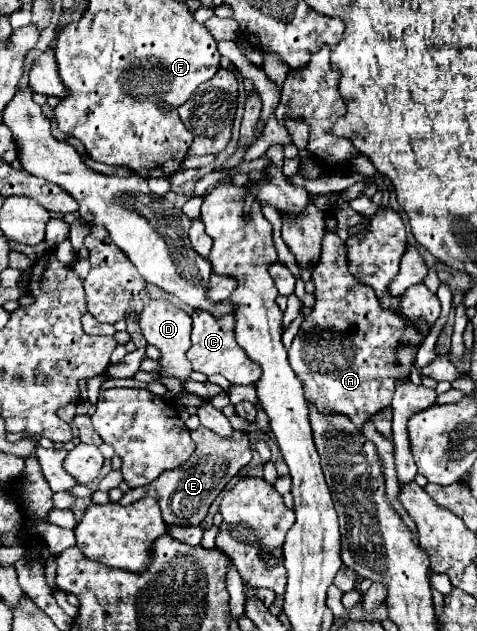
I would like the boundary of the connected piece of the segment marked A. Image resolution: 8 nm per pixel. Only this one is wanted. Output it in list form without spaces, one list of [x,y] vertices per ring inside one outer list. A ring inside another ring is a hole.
[[[324,233],[322,255],[318,265],[314,267],[312,281],[316,285],[316,305],[312,309],[312,315],[306,317],[306,321],[302,323],[302,329],[294,339],[292,347],[288,349],[288,361],[304,383],[304,395],[308,401],[316,403],[320,411],[346,413],[356,423],[356,427],[362,427],[366,419],[390,405],[396,380],[409,379],[423,337],[416,327],[406,325],[400,315],[380,307],[372,287],[356,281],[350,275],[346,261],[346,245],[336,233]]]

